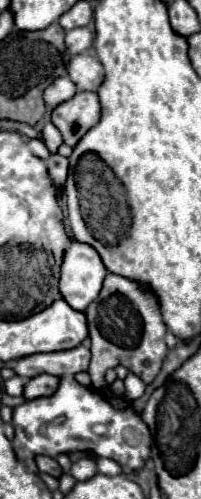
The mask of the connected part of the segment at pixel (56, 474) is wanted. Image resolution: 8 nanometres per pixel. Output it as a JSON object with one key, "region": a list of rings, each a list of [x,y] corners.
{"region":[[[37,456],[37,466],[39,466],[39,472],[47,472],[53,478],[61,478],[63,476],[61,466],[53,458],[49,458],[49,456]]]}

